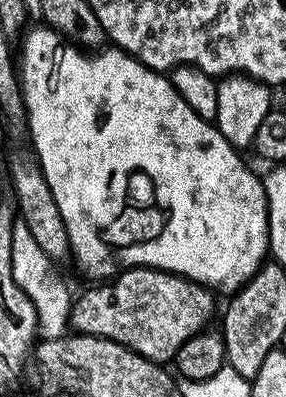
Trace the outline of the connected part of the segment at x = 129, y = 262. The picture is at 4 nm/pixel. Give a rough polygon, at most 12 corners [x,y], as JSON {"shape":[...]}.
{"shape":[[25,32],[73,258],[237,292],[266,184],[165,74]]}

